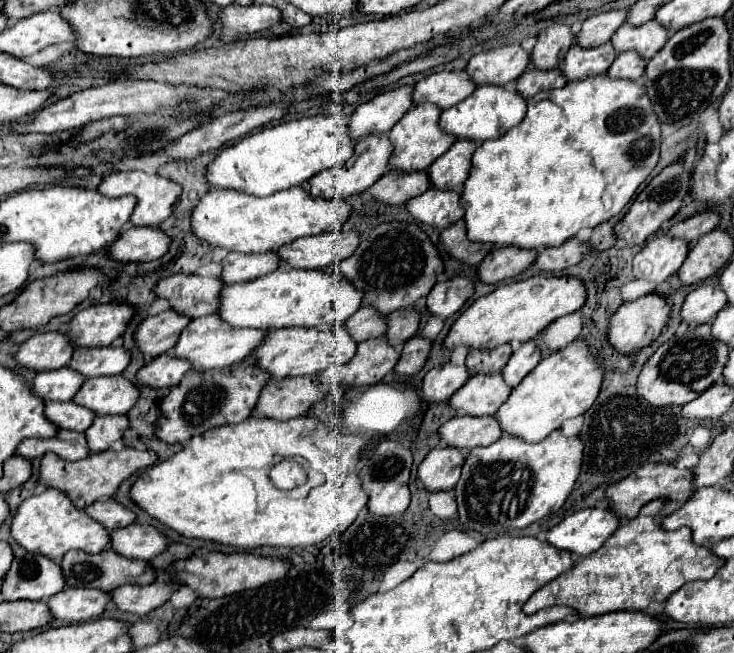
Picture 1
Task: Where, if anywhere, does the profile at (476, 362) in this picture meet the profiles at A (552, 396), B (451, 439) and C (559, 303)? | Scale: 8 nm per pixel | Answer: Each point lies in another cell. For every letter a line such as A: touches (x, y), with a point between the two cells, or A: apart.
A: apart
B: apart
C: touches (489, 348)

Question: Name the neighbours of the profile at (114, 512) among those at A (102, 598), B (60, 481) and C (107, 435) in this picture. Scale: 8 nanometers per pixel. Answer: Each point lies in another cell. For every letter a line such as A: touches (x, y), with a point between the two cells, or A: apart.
A: apart
B: touches (100, 500)
C: apart

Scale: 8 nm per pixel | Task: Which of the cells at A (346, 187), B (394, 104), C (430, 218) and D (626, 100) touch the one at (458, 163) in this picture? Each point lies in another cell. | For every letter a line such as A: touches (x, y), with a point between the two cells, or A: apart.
A: apart
B: apart
C: touches (445, 188)
D: touches (470, 167)

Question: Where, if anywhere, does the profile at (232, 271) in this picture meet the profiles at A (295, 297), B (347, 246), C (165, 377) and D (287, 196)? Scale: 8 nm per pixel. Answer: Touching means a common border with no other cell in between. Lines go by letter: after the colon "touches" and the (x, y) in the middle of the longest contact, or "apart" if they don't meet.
A: touches (255, 278)
B: touches (279, 258)
C: apart
D: touches (251, 252)

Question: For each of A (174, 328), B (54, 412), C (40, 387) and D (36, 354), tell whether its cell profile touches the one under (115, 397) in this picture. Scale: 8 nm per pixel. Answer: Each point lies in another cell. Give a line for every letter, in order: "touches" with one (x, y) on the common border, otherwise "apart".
A: apart
B: touches (85, 406)
C: touches (78, 389)
D: apart

